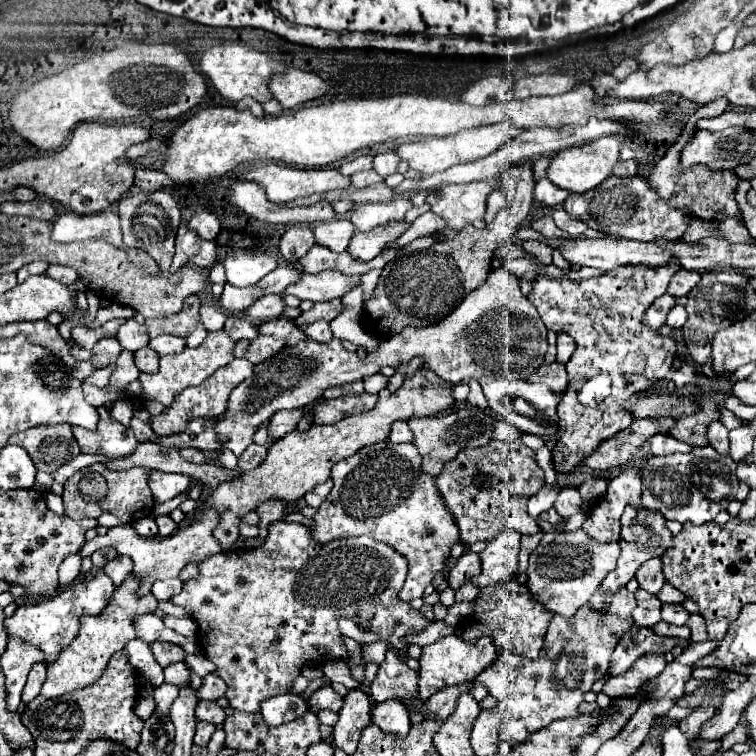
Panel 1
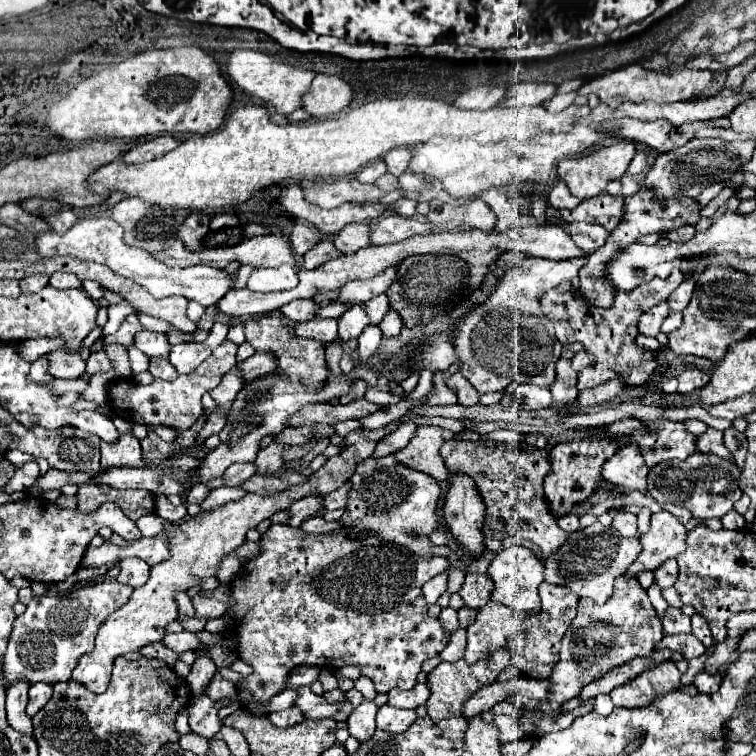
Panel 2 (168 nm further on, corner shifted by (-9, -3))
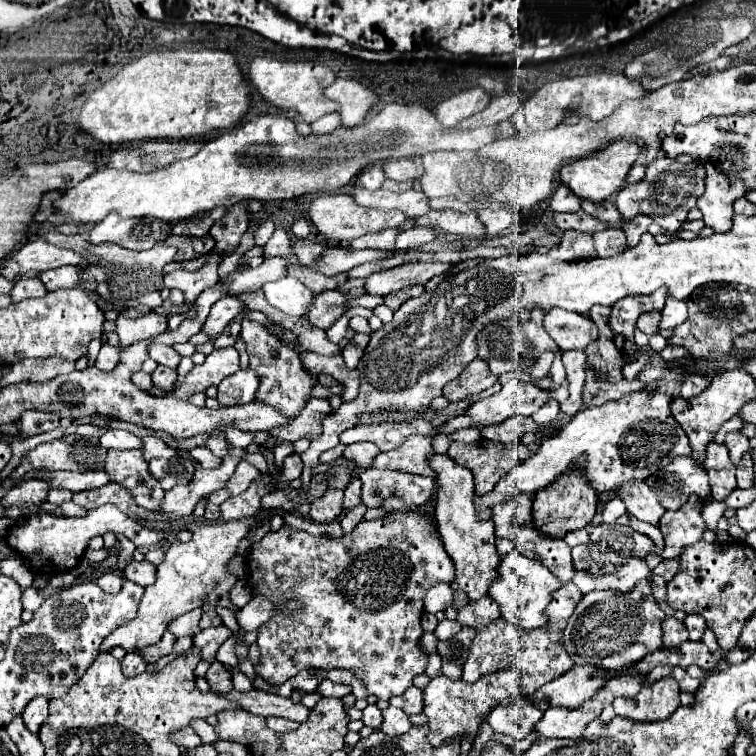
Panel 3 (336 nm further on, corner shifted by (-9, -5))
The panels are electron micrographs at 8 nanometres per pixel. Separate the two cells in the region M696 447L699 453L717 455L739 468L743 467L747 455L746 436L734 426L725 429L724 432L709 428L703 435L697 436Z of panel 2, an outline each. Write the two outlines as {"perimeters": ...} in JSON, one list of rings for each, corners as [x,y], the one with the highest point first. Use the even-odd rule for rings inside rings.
{"perimeters":[[[[732,426],[723,432],[723,441],[730,450],[731,455],[733,455],[735,464],[742,468],[747,455],[747,439],[744,433]]],[[[709,428],[703,435],[697,436],[696,447],[697,452],[699,453],[717,455],[717,457],[735,464],[733,455],[731,455],[730,450],[726,447],[726,444],[723,441],[723,431],[716,428]]]]}

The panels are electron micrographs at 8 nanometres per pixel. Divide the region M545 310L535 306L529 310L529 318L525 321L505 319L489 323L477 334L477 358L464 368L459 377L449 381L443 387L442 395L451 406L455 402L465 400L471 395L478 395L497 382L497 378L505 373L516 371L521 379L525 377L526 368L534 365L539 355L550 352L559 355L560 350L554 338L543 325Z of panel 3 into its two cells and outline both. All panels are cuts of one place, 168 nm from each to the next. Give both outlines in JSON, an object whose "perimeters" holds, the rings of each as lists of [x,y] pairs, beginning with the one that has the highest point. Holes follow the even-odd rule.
{"perimeters":[[[[535,306],[530,308],[529,318],[525,321],[505,319],[489,323],[477,334],[477,359],[484,361],[489,373],[496,378],[516,371],[524,379],[526,368],[534,365],[539,355],[548,351],[555,356],[560,354],[556,341],[543,325],[545,315],[545,310]]],[[[476,358],[461,371],[459,377],[443,387],[442,395],[453,406],[457,401],[482,393],[496,382],[497,378],[489,373],[487,364]]]]}

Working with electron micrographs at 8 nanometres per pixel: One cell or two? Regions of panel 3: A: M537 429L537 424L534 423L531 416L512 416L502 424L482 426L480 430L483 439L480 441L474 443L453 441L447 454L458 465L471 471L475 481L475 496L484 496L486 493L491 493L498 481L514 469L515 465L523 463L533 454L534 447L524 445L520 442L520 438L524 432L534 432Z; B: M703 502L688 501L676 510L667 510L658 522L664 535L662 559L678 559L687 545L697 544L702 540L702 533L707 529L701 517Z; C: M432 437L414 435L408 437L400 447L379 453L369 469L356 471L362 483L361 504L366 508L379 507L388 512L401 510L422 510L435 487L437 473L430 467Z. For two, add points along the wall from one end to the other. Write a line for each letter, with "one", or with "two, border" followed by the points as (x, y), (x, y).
A: two, border (483, 439), (500, 440), (503, 443), (519, 442)
B: one
C: two, border (373, 466), (381, 469), (402, 470), (404, 472), (422, 474), (434, 479)

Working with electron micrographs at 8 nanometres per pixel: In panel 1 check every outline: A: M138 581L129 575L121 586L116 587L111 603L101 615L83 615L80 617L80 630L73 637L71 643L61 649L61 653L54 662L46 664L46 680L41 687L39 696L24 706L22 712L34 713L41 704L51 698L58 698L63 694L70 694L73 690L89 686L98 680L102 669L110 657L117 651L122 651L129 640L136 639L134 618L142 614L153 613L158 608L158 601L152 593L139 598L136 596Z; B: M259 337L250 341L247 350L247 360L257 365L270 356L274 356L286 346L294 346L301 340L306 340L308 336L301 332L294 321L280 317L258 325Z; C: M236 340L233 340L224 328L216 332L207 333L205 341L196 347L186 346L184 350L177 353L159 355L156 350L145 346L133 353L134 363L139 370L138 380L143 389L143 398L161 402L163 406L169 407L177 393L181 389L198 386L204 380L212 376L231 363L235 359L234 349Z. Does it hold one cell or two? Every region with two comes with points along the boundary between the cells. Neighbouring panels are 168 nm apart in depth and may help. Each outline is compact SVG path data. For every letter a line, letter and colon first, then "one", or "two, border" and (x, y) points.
A: one
B: two, border (260, 335), (274, 335), (281, 338), (286, 345)
C: two, border (160, 355), (156, 372), (140, 373)

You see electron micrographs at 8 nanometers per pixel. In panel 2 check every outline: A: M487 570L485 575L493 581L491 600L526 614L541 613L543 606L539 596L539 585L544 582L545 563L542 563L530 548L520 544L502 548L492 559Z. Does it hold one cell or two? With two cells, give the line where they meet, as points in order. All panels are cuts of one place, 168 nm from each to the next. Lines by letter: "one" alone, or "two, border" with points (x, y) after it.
A: one

